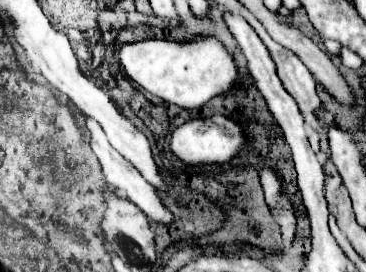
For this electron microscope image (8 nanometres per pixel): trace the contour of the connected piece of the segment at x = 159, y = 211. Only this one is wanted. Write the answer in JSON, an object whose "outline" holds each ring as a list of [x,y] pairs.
{"outline":[[[87,119],[87,129],[89,129],[89,133],[91,133],[91,149],[93,149],[93,153],[97,155],[99,163],[101,163],[101,167],[103,167],[103,173],[105,173],[105,177],[107,177],[107,181],[109,181],[111,185],[115,185],[119,191],[123,191],[123,193],[127,195],[127,199],[133,201],[133,203],[147,215],[147,219],[149,219],[151,223],[163,223],[163,225],[169,227],[169,225],[175,221],[175,215],[167,209],[167,205],[165,205],[163,199],[159,197],[157,189],[155,189],[153,185],[145,183],[145,179],[141,179],[141,173],[109,145],[109,141],[105,139],[105,133],[101,131],[101,127],[99,127],[97,121]]]}

